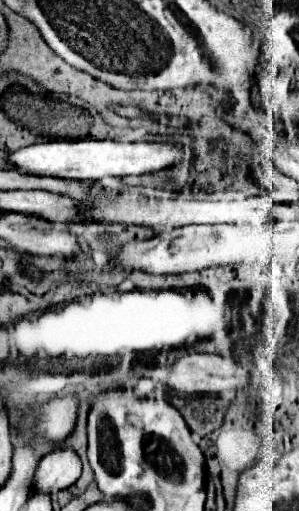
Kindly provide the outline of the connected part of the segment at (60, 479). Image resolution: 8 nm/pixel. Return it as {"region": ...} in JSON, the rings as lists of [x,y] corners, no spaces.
{"region":[[[68,446],[56,448],[36,466],[30,478],[30,488],[36,494],[54,494],[70,488],[80,478],[80,472],[82,462],[74,454],[74,450],[70,450]]]}

